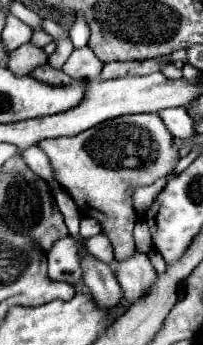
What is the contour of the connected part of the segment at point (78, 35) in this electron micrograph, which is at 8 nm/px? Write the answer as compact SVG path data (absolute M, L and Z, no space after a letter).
M76 16L72 28L70 28L70 40L74 44L74 48L84 48L88 44L90 38L90 26L86 24L86 20L82 16Z

